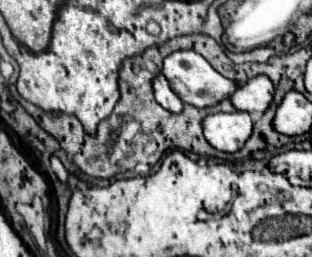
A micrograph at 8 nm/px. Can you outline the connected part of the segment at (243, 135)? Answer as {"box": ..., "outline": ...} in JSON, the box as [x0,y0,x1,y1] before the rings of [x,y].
{"box":[203,111,253,153],"outline":[[[243,111],[215,113],[203,119],[203,133],[215,149],[237,153],[253,133],[253,119]]]}

